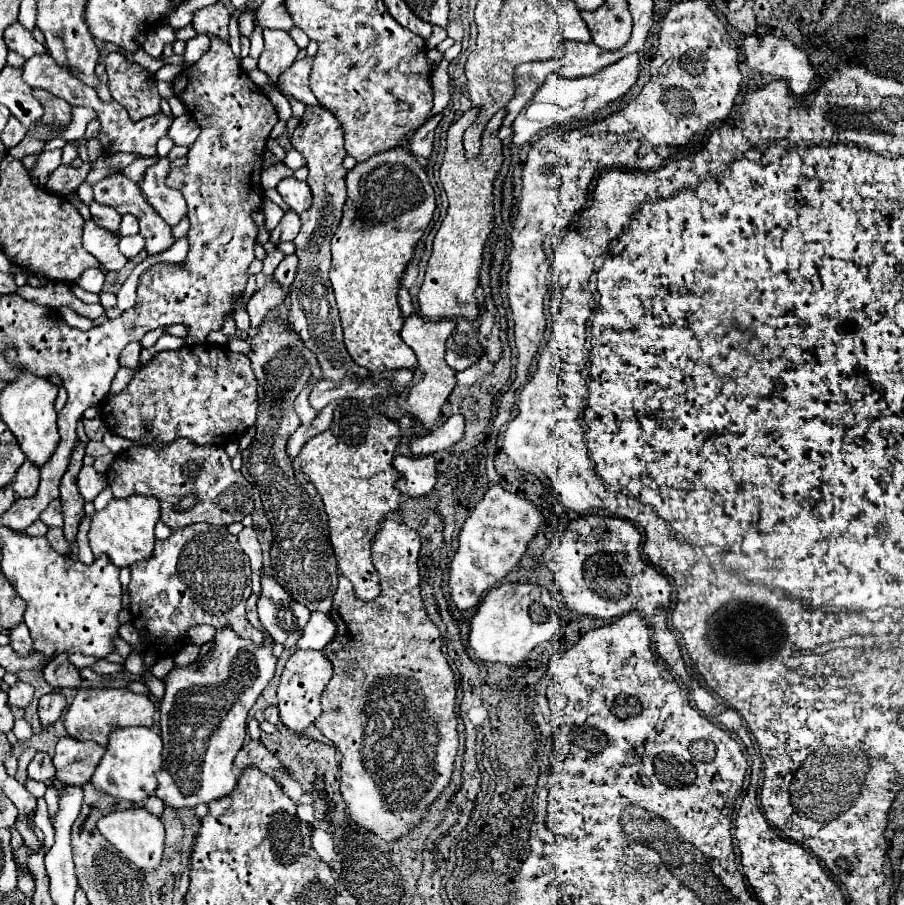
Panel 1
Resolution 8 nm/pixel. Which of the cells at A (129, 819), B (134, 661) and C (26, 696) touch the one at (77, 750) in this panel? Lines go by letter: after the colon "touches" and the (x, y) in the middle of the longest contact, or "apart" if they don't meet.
A: apart
B: apart
C: apart

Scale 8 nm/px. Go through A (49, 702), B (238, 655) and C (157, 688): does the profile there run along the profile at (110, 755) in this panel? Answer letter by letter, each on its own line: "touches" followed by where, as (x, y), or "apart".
A: apart
B: touches (162, 763)
C: apart

